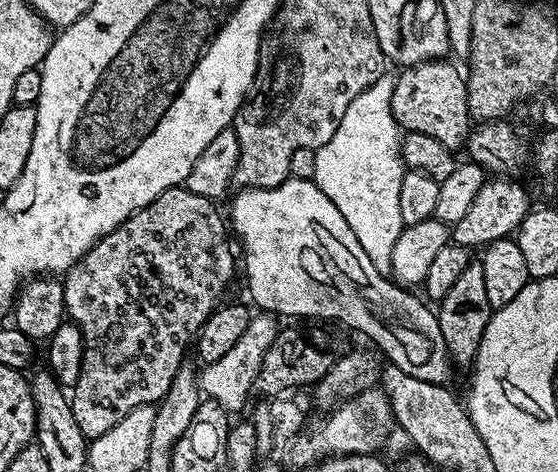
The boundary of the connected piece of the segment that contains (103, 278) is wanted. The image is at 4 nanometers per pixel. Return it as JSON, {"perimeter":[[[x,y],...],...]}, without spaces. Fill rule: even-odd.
{"perimeter":[[[184,187],[165,189],[65,270],[62,290],[66,312],[82,332],[84,343],[80,379],[72,387],[70,406],[87,439],[112,431],[128,411],[154,405],[165,397],[176,371],[184,364],[186,344],[197,338],[199,329],[223,300],[222,292],[234,277],[234,257],[214,205],[211,198],[192,195]]]}

